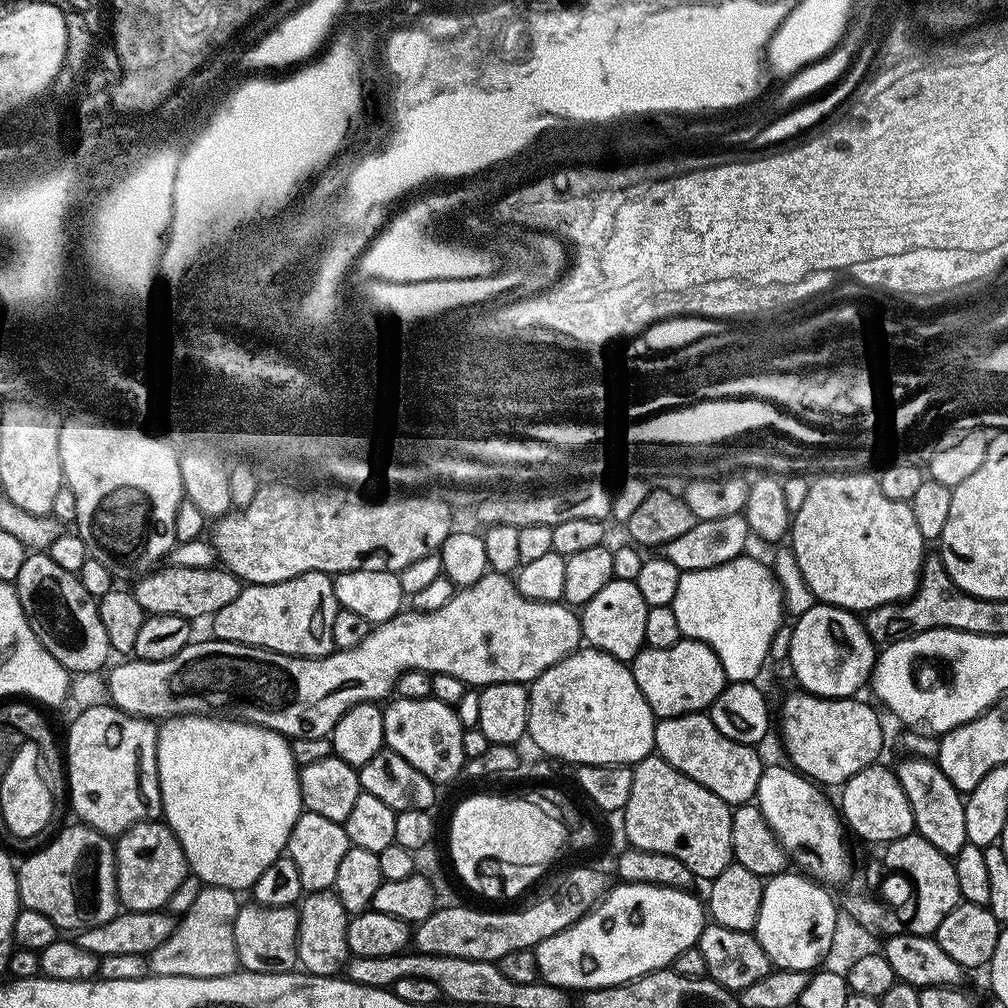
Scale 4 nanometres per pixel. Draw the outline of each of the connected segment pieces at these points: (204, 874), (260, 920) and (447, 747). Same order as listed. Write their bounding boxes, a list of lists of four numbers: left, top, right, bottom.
[[156,716,302,894],[234,903,299,974],[383,698,466,786]]

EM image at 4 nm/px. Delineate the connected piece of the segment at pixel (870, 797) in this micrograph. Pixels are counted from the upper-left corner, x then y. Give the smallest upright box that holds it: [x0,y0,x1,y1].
[839,767,916,846]

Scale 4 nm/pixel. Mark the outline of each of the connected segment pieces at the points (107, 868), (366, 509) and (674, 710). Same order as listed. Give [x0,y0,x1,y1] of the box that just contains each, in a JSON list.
[[18,822,118,934],[210,484,454,585],[630,639,726,717]]

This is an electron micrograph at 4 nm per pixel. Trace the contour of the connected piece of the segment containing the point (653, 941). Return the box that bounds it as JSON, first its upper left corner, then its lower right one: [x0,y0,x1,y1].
[534,883,706,990]

